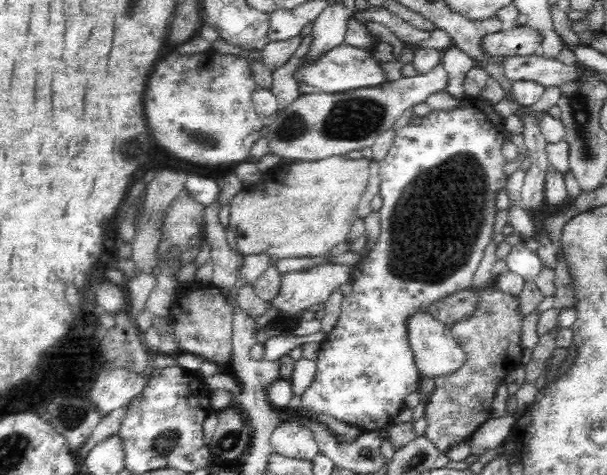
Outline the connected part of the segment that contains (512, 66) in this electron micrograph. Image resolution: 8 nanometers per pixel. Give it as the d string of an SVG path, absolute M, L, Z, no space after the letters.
M543 54L531 56L509 56L503 60L505 78L511 82L533 81L544 88L558 86L559 83L571 81L586 72L574 65L565 65L556 59L550 59Z

